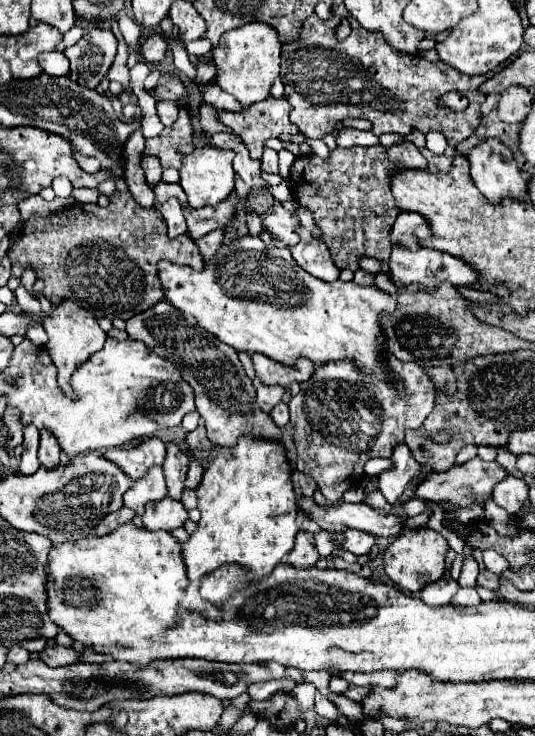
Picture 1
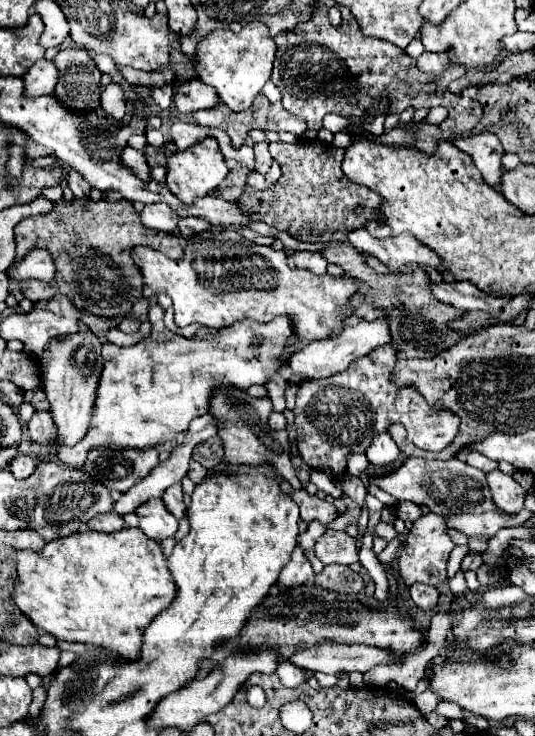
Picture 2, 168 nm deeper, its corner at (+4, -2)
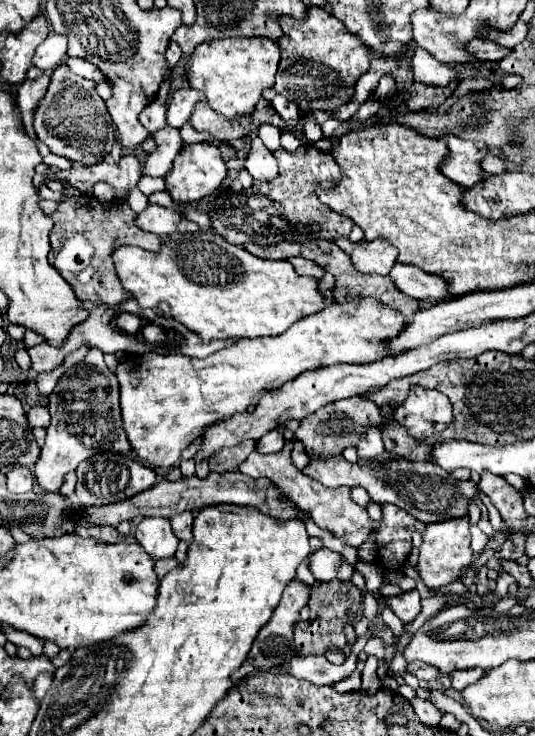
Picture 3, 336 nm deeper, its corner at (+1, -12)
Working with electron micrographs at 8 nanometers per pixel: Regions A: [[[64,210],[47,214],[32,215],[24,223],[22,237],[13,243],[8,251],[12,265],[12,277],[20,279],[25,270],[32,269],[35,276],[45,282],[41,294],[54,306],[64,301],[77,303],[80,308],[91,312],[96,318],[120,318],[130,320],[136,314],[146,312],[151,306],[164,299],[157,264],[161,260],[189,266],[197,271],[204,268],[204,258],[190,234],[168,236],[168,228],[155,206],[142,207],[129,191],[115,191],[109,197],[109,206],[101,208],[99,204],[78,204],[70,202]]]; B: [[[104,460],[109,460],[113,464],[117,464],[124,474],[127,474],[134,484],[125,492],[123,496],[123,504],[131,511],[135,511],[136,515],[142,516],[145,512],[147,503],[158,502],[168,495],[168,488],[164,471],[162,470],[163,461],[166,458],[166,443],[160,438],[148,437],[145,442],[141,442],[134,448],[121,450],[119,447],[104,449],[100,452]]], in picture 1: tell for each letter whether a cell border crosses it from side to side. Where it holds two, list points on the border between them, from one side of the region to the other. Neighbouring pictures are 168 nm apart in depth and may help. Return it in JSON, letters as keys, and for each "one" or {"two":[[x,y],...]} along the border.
{"A":"one","B":{"two":[[161,465],[152,465],[134,481]]}}

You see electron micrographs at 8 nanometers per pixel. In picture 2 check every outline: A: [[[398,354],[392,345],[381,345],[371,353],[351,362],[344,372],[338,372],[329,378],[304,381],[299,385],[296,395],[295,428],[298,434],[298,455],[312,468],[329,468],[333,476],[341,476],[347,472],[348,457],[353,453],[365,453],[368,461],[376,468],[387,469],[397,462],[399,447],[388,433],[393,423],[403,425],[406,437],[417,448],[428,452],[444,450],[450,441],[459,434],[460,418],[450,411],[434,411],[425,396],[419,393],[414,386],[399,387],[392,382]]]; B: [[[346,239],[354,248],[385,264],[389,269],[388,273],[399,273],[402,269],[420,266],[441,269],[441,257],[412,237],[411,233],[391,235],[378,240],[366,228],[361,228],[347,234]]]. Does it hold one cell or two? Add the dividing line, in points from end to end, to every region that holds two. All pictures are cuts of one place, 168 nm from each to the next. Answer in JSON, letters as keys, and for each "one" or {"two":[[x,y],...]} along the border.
{"A":{"two":[[387,432],[379,433],[370,442],[366,452]]},"B":"one"}

